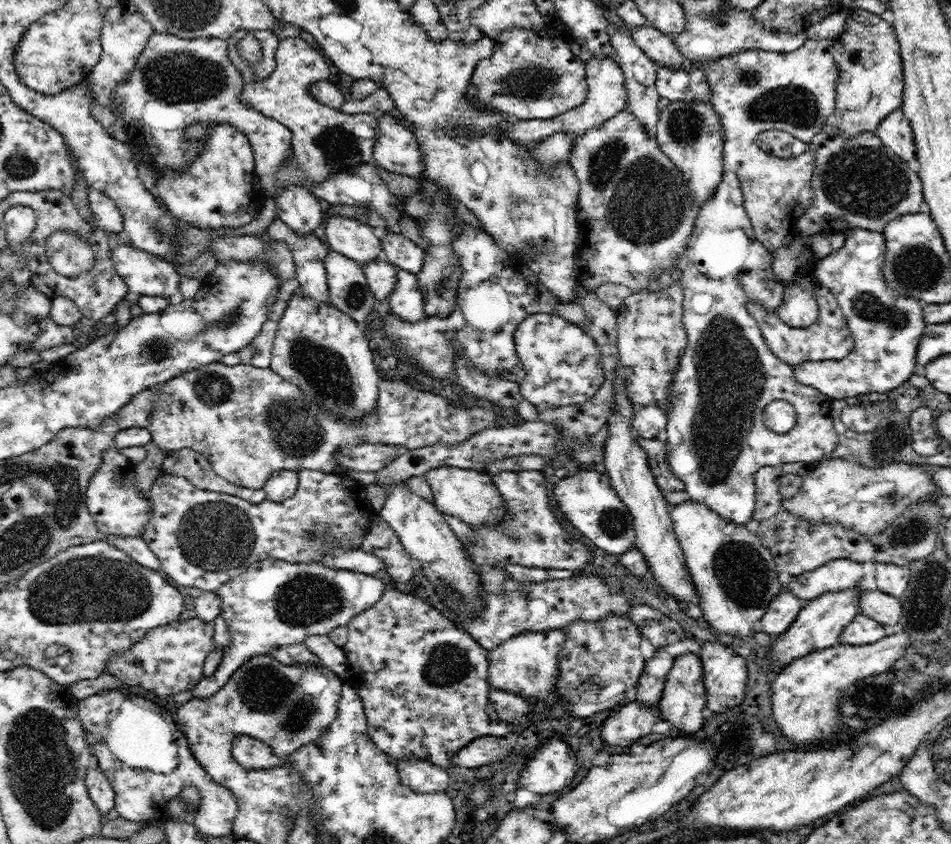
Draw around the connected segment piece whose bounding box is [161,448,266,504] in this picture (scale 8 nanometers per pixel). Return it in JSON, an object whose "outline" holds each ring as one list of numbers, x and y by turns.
{"outline":[[192,448,176,450,166,455,161,471,171,475,180,475,202,490,231,494,256,504,266,497,263,488,254,490,236,486,218,476,210,461]]}

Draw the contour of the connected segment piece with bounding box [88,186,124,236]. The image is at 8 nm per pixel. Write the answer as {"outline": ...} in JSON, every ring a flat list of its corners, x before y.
{"outline":[[88,187,88,198,90,208,94,211,96,227,104,230,108,236,114,234,124,234,123,219,120,209,108,195]]}

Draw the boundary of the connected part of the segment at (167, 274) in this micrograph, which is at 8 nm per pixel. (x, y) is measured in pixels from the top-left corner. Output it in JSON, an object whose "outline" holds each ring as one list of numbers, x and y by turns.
{"outline":[[110,237,109,244,111,245,110,255,114,261,114,269,124,279,128,292,136,292,140,296,163,296,174,301,179,298,180,275,178,275,174,263,170,263,161,256,140,250,129,241,118,244]]}

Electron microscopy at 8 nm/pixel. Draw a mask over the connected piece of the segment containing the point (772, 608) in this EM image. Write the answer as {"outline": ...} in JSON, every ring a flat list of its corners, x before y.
{"outline":[[787,589,783,590,770,602,761,621,761,630,773,636,784,634,788,628,791,628,801,608,800,598]]}

